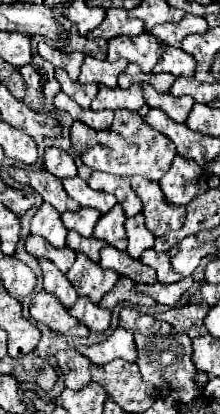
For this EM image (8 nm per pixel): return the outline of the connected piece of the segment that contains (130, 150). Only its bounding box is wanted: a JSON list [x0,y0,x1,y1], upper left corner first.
[70,109,176,181]

